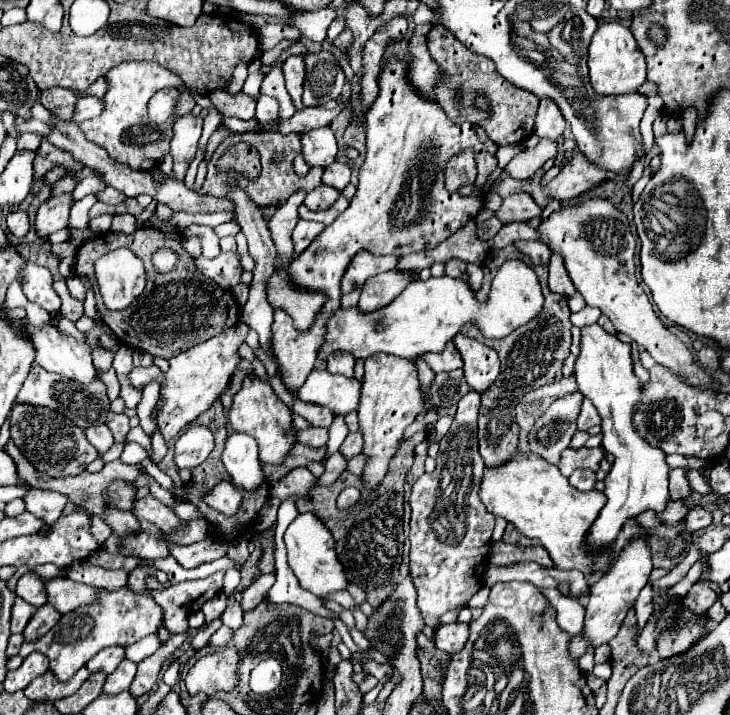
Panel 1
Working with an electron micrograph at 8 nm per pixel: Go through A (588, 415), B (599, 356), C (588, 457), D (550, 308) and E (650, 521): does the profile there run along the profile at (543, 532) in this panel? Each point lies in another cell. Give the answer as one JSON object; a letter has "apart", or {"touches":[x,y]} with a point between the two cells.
{"A":"apart","B":{"touches":[592,525]},"C":{"touches":[559,472]},"D":{"touches":[504,461]},"E":{"touches":[639,525]}}

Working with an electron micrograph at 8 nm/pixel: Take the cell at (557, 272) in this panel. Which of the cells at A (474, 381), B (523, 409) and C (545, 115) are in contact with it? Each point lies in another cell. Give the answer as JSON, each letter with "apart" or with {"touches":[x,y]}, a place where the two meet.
{"A":"apart","B":"apart","C":"apart"}

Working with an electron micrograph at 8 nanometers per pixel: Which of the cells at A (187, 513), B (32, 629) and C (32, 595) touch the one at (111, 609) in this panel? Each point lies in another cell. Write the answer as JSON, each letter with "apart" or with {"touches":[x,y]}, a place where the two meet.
{"A":"apart","B":{"touches":[44,633]},"C":"apart"}

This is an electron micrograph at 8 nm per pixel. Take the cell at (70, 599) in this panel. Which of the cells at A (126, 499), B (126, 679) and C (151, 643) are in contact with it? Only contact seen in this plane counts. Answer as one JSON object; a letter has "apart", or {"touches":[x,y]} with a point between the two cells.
{"A":"apart","B":"apart","C":"apart"}

